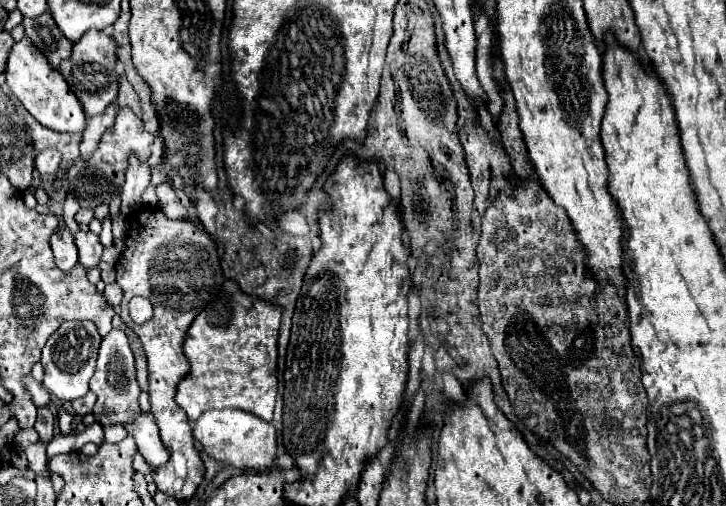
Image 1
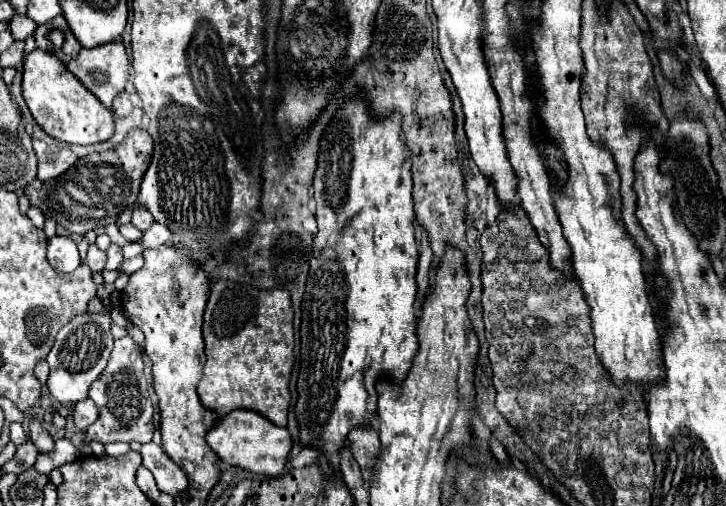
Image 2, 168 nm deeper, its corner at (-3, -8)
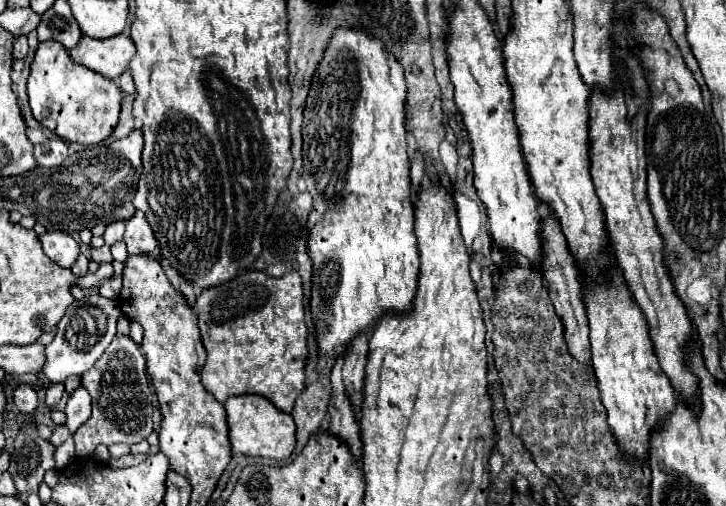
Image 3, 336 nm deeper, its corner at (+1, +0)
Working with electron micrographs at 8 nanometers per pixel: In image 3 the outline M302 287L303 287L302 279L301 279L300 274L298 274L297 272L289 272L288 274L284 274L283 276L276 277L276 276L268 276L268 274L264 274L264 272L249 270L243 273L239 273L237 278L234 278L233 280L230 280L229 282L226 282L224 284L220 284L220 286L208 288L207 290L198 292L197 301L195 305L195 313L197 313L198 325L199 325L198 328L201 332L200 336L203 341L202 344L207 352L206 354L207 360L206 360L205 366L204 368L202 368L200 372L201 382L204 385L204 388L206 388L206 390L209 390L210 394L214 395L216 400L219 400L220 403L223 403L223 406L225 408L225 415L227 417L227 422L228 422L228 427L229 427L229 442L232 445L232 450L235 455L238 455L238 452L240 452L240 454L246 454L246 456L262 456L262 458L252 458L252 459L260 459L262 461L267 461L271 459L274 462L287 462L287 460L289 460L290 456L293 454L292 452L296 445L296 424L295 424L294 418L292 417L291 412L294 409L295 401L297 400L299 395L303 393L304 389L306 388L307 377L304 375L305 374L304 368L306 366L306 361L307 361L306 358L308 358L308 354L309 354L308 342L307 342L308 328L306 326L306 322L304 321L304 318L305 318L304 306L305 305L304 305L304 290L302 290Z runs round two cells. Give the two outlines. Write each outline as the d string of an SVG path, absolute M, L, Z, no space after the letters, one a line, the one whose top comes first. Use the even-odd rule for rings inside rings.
M245 271L239 273L237 278L230 280L220 286L208 288L198 292L197 301L195 305L195 313L197 313L198 318L198 328L201 332L202 344L207 352L207 360L204 368L200 372L201 382L206 390L209 390L210 394L213 394L216 400L220 403L226 402L231 396L240 396L246 394L259 394L263 398L273 402L273 405L277 406L280 410L284 412L291 413L294 409L294 404L299 395L303 393L306 388L306 376L304 375L304 368L306 366L306 361L308 358L308 328L306 326L305 310L304 310L304 290L302 290L303 284L300 274L297 272L289 272L283 276L268 276L264 272L260 271Z
M259 394L231 396L223 403L223 406L229 427L229 442L235 455L238 455L238 452L240 452L240 454L246 454L246 456L262 456L262 458L252 458L262 461L271 459L274 462L287 462L289 460L296 445L296 424L292 413L280 410L273 405L273 402Z

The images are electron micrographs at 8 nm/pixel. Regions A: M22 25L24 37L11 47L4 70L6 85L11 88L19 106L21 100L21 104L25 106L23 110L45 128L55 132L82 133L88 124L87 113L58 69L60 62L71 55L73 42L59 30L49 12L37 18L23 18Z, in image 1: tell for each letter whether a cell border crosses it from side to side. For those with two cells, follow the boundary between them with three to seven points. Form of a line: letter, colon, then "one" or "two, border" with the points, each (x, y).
A: two, border (24, 37), (26, 36), (40, 50), (49, 64), (57, 69)

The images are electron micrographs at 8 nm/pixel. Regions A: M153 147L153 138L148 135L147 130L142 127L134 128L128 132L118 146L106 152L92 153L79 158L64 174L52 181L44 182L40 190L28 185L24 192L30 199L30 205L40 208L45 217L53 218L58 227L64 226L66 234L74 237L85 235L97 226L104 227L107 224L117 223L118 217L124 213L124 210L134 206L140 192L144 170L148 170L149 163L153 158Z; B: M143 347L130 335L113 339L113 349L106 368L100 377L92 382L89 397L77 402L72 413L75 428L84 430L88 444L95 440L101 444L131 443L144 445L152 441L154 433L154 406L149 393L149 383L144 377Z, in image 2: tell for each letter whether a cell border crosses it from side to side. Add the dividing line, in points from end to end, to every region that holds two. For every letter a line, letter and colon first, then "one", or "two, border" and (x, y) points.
A: one
B: two, border (89, 396), (95, 403), (98, 415), (84, 430)

